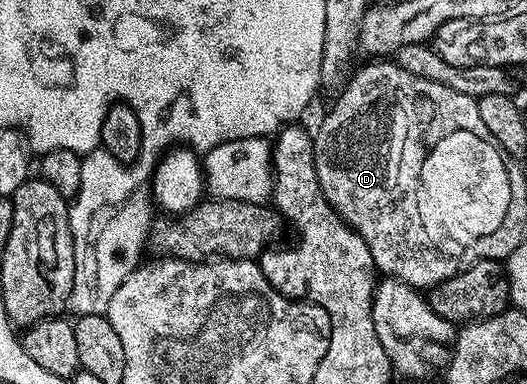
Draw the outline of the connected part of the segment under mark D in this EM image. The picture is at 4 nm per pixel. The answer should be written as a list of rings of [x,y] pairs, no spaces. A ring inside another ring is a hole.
[[[371,60],[368,62],[371,62],[368,64],[368,66],[363,66],[360,68],[360,70],[358,67],[358,69],[356,69],[354,73],[351,74],[346,86],[343,87],[341,93],[338,95],[337,99],[339,99],[339,103],[337,103],[336,106],[333,107],[332,110],[324,116],[323,123],[321,123],[319,126],[319,131],[314,131],[313,137],[315,139],[315,167],[317,168],[317,180],[321,184],[321,192],[325,196],[325,200],[329,200],[329,204],[331,205],[331,207],[334,208],[334,210],[336,210],[337,213],[339,213],[339,215],[343,217],[347,221],[347,223],[350,224],[350,226],[353,227],[353,229],[355,229],[355,231],[357,232],[357,236],[361,236],[361,240],[365,240],[365,244],[369,248],[369,252],[371,253],[371,255],[373,256],[373,260],[375,261],[376,271],[378,271],[380,275],[386,276],[388,278],[400,278],[401,281],[405,284],[409,284],[410,286],[416,288],[430,288],[437,285],[438,282],[443,282],[444,280],[446,280],[446,278],[451,278],[453,277],[453,275],[455,275],[453,272],[453,264],[451,264],[451,262],[439,262],[439,258],[435,258],[435,256],[423,256],[425,252],[429,252],[429,250],[427,250],[429,246],[425,246],[427,242],[425,242],[425,236],[421,234],[421,208],[419,208],[419,212],[417,212],[417,214],[415,214],[415,216],[413,216],[411,220],[407,220],[407,216],[403,216],[403,210],[401,210],[401,208],[403,208],[403,204],[409,204],[407,200],[413,200],[413,198],[409,198],[409,194],[413,194],[413,192],[421,190],[421,186],[423,186],[423,184],[413,184],[413,182],[423,182],[423,170],[425,170],[425,164],[427,164],[427,160],[431,158],[431,154],[435,152],[435,148],[437,148],[437,146],[439,146],[439,144],[441,144],[441,142],[443,142],[445,138],[449,138],[449,136],[453,136],[453,134],[461,134],[461,132],[463,132],[463,134],[471,134],[471,136],[485,136],[485,138],[481,138],[483,142],[495,141],[493,140],[493,136],[489,132],[489,128],[485,128],[485,123],[483,123],[481,120],[481,112],[477,112],[476,99],[465,96],[461,92],[453,92],[453,88],[445,88],[445,84],[433,84],[433,80],[425,80],[421,76],[413,76],[413,72],[405,72],[405,68],[401,68],[399,66],[399,63],[394,60]]]

